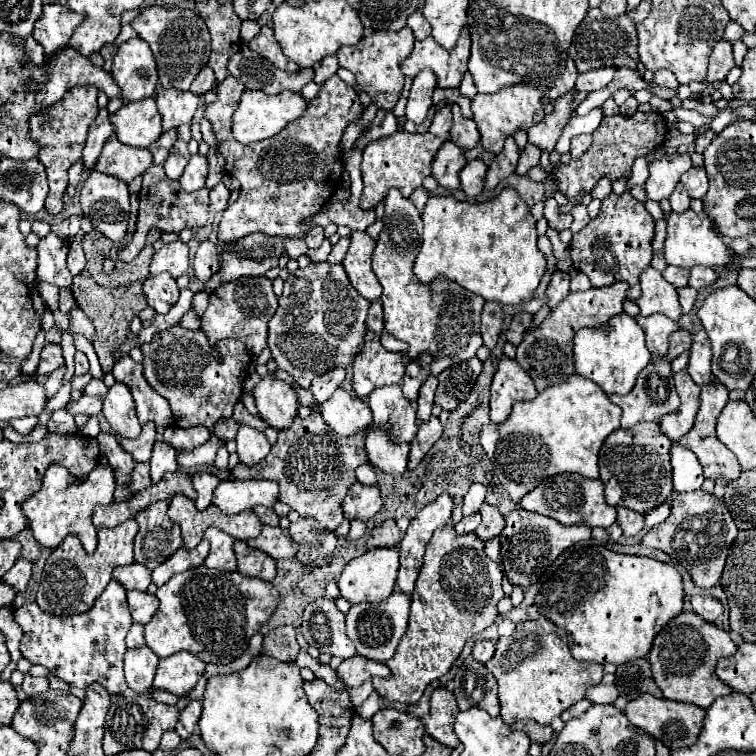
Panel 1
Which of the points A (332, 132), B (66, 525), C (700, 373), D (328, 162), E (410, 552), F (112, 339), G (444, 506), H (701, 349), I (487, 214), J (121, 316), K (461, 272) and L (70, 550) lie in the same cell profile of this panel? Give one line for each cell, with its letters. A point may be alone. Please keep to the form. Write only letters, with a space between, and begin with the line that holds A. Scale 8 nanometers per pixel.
A D
B
C H
E G
F J
I K
L

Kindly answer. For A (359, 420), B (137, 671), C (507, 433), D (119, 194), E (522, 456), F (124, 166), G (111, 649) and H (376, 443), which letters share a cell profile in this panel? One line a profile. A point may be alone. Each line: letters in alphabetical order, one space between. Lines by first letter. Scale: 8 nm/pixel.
A
B
C E
D
F
G
H

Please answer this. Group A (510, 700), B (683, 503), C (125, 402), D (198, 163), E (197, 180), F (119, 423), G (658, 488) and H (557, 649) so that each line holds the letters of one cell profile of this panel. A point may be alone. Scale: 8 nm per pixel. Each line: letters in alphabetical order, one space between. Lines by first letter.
A H
B
C F
D E
G

